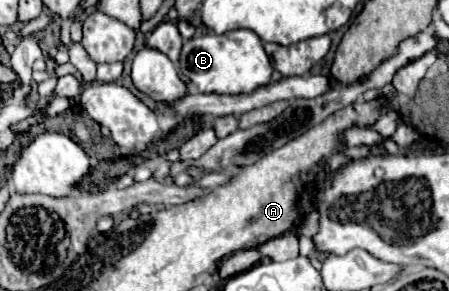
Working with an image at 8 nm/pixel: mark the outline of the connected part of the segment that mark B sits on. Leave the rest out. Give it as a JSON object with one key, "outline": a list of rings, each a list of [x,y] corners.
{"outline":[[[230,30],[224,34],[194,36],[184,42],[178,68],[194,82],[198,92],[216,94],[252,94],[270,84],[272,62],[260,36],[252,30]]]}

